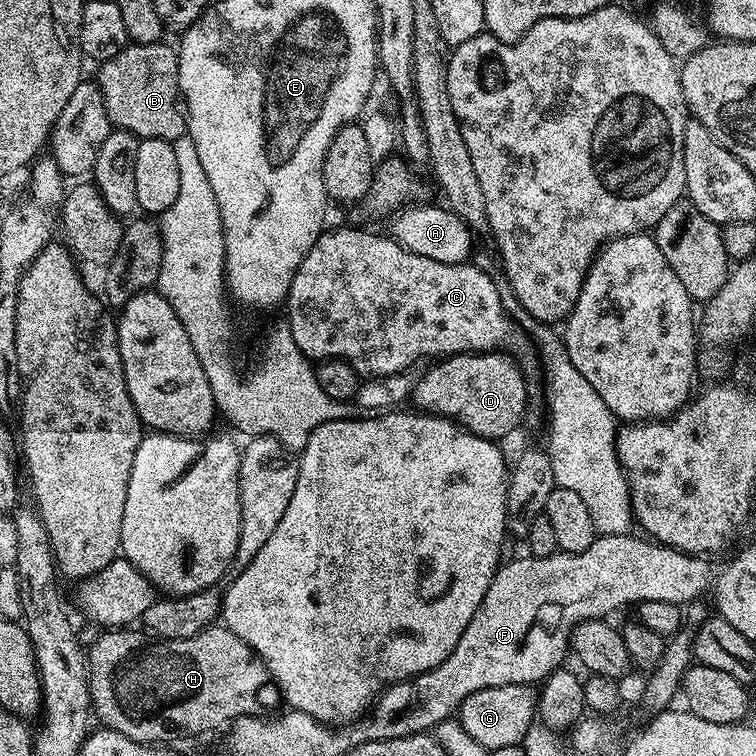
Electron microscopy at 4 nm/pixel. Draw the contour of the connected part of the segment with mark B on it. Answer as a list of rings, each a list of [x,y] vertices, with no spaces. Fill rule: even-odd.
[[[168,42],[129,43],[127,48],[103,61],[94,76],[106,102],[113,129],[133,132],[140,140],[174,142],[186,132],[182,93],[178,86],[178,52]]]

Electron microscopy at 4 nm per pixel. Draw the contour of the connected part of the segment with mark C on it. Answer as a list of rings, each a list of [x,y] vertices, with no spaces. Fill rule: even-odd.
[[[340,228],[337,232],[321,231],[315,237],[310,250],[304,253],[302,266],[296,268],[294,282],[288,284],[288,317],[286,323],[292,332],[294,342],[298,350],[313,362],[340,359],[346,361],[350,367],[357,372],[360,378],[375,378],[378,376],[389,376],[399,372],[408,372],[411,364],[424,360],[427,356],[432,358],[443,358],[456,356],[460,352],[494,352],[507,349],[507,344],[512,340],[512,320],[504,309],[504,300],[496,289],[496,284],[480,268],[475,268],[472,262],[462,264],[447,264],[446,262],[434,262],[434,258],[422,258],[422,254],[414,254],[406,250],[401,244],[392,239],[391,235],[378,236],[374,232],[363,232],[360,228]]]

